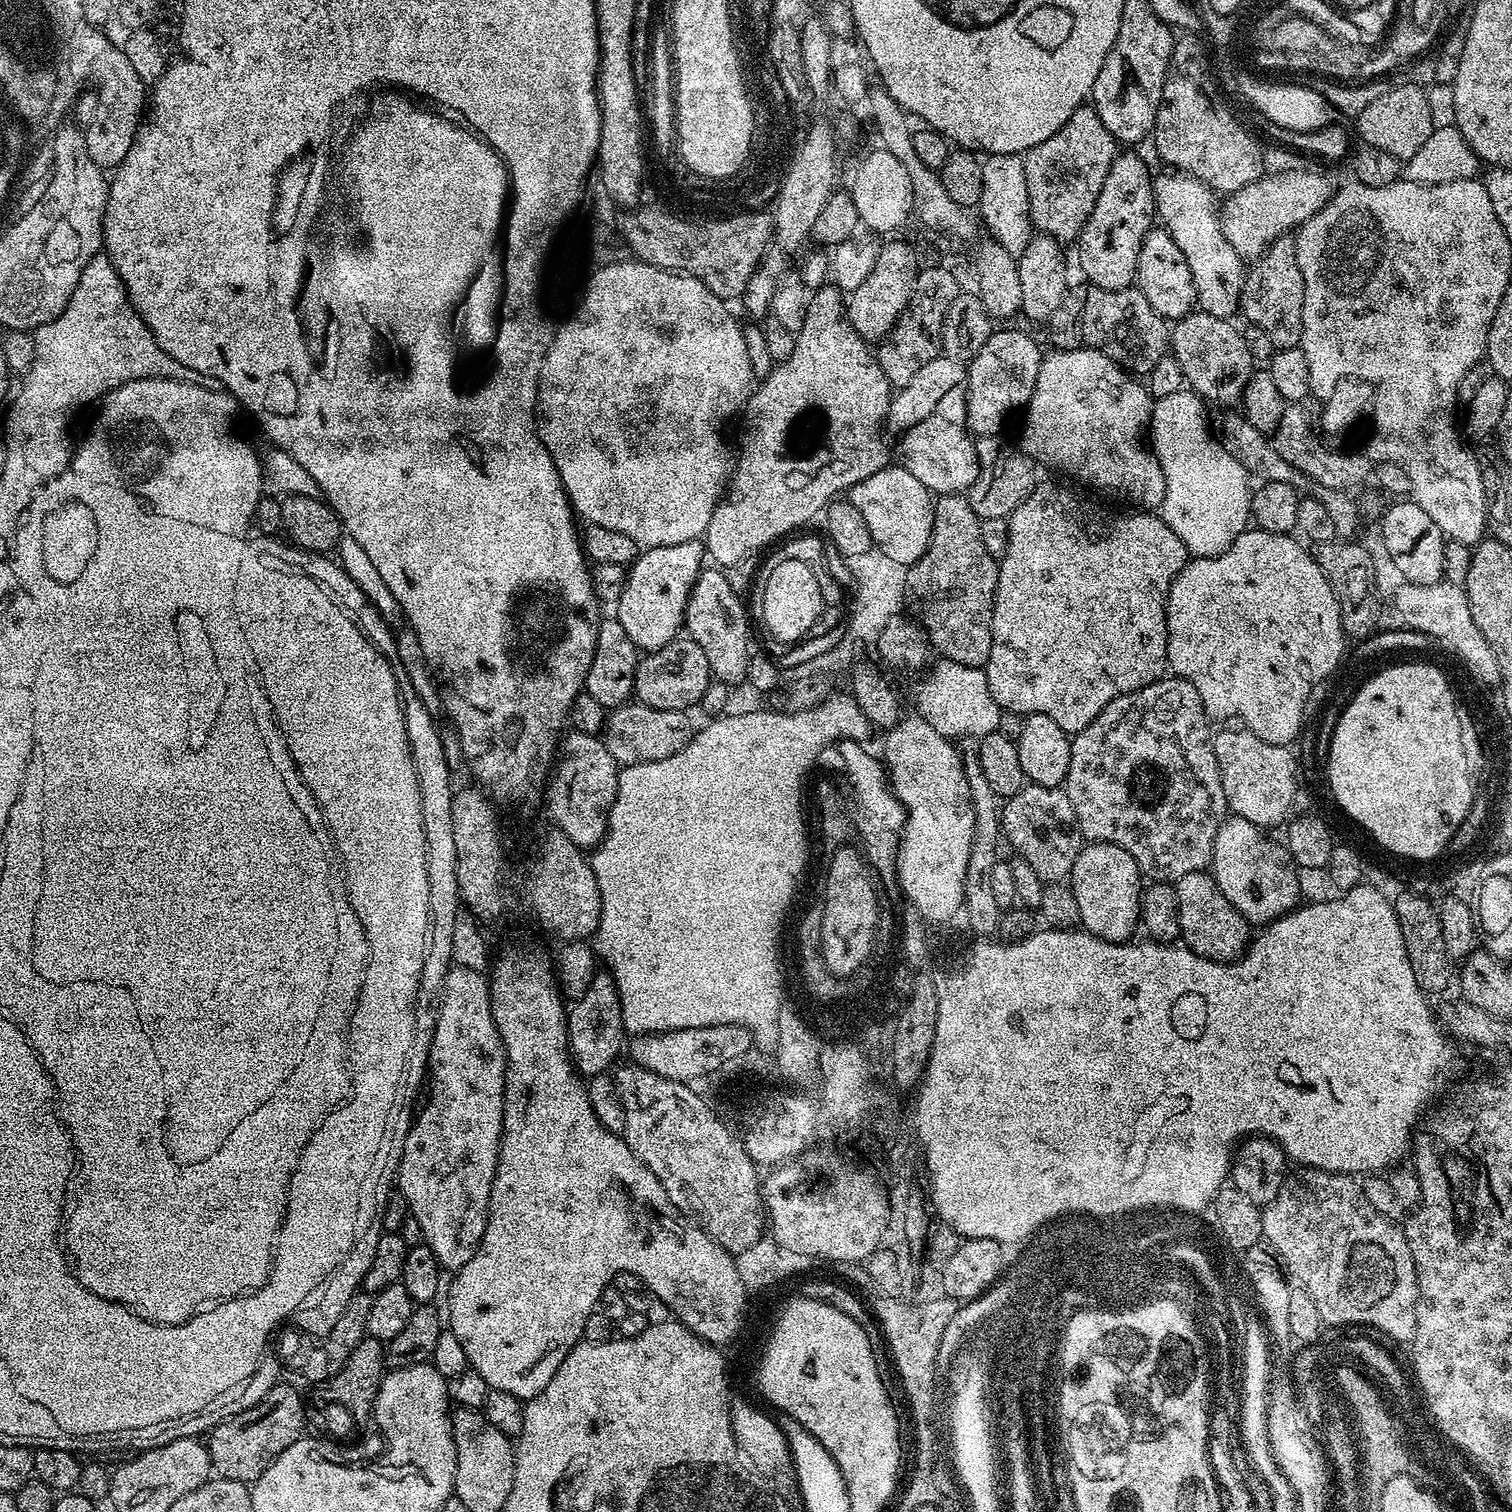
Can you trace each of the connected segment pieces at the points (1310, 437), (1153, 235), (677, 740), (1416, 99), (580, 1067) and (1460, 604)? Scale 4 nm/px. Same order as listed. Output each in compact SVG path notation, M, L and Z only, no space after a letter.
M1293 400L1285 403L1284 413L1274 433L1274 443L1278 454L1282 454L1286 462L1294 465L1299 472L1305 472L1312 480L1317 480L1322 486L1353 490L1352 488L1358 487L1367 476L1369 479L1373 475L1373 457L1367 454L1351 456L1348 452L1335 452L1334 449L1327 448L1318 431L1317 412L1317 405L1312 402Z
M1163 226L1153 227L1142 242L1142 250L1138 250L1138 266L1136 267L1135 287L1146 294L1146 302L1158 310L1163 320L1175 322L1189 316L1197 307L1194 278L1190 274L1190 262L1186 262L1186 254L1178 247L1178 242Z
M629 702L607 715L602 739L619 767L661 761L684 749L692 740L694 727L689 718L685 712L654 710L639 702Z
M1398 85L1394 87L1389 95L1383 95L1382 98L1374 98L1366 110L1362 110L1360 116L1355 117L1354 124L1360 131L1360 136L1365 145L1369 148L1386 150L1386 154L1394 154L1402 162L1407 162L1412 155L1430 138L1432 133L1432 119L1430 118L1430 106L1428 105L1428 93L1423 87L1418 85Z
M597 971L594 982L590 982L590 990L586 990L582 998L571 1001L567 1013L568 1050L577 1073L584 1078L605 1075L608 1067L619 1058L620 1047L626 1039L620 995L611 971Z
M1407 582L1401 585L1396 592L1396 612L1404 619L1403 627L1436 638L1441 649L1453 652L1468 667L1473 681L1481 680L1499 685L1499 666L1495 660L1494 650L1474 624L1465 589L1461 585L1447 582L1430 586L1418 586Z

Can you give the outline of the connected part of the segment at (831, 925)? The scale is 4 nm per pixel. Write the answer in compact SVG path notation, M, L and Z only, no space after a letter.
M837 847L828 864L828 877L824 880L827 915L824 919L825 956L828 964L838 972L848 972L864 959L869 941L878 936L882 924L882 907L876 897L877 885L863 855L855 847Z

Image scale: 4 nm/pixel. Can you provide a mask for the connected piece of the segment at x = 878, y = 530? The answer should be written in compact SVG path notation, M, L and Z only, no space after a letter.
M889 466L878 470L878 474L870 474L870 478L852 485L850 503L858 506L858 511L861 512L866 526L870 526L870 538L873 545L891 558L893 565L911 566L918 558L922 558L930 542L930 534L934 526L934 496L926 486L922 486L922 482L918 482L918 478L914 478L914 474L910 474L910 470L899 466Z

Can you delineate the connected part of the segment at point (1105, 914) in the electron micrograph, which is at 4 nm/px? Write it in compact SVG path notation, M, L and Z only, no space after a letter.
M1085 843L1076 856L1070 873L1070 887L1078 901L1078 914L1083 931L1115 944L1131 941L1132 931L1141 923L1140 880L1142 881L1140 868L1134 858L1126 854L1126 850L1113 844Z

